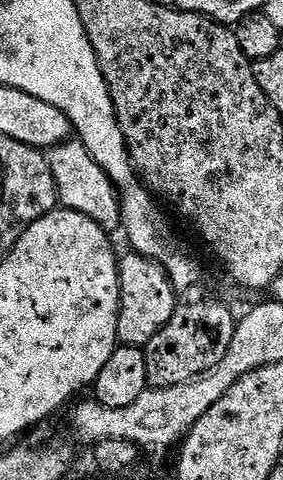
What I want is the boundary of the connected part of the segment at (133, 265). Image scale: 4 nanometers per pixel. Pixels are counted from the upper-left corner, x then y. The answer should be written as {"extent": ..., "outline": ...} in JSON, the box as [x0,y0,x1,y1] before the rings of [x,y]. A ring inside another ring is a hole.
{"extent":[117,252,179,347],"outline":[[[136,252],[120,255],[119,272],[119,320],[117,321],[117,340],[123,346],[145,347],[155,340],[159,332],[171,320],[179,305],[179,292],[171,284],[163,264]]]}

